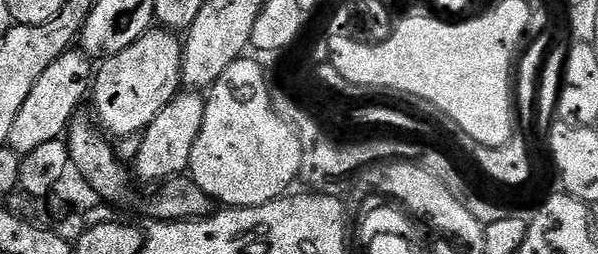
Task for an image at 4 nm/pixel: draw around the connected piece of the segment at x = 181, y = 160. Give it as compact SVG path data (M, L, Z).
M186 89L175 95L173 101L141 132L142 144L138 147L138 160L133 167L136 175L138 170L139 177L146 183L154 183L153 185L181 176L190 166L192 145L196 145L205 108L205 98L197 90Z

